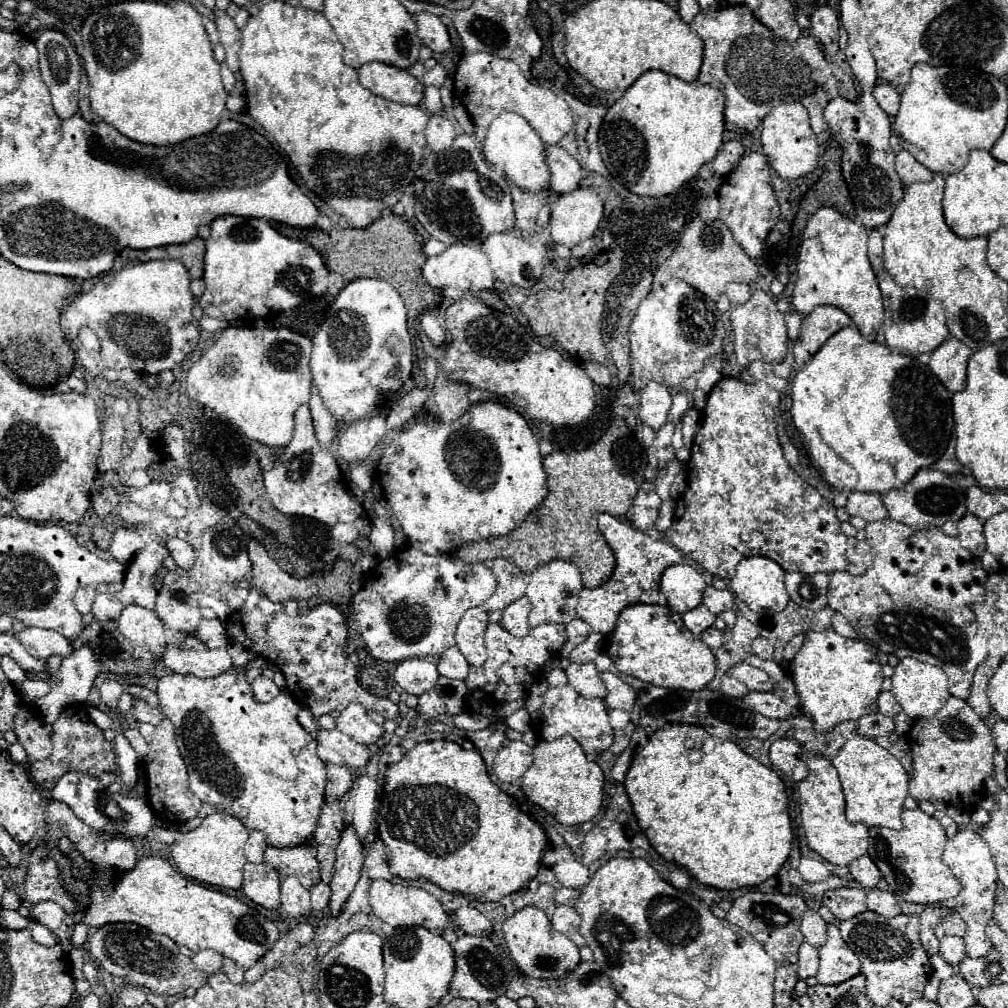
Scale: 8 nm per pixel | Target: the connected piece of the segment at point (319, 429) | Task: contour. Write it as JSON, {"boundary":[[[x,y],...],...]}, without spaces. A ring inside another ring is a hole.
{"boundary":[[[313,387],[311,389],[311,397],[309,397],[309,411],[311,411],[311,417],[313,417],[313,425],[315,425],[315,435],[317,435],[317,441],[323,449],[329,449],[331,443],[333,443],[333,437],[335,437],[335,425],[337,425],[337,419],[325,409],[317,389]]]}

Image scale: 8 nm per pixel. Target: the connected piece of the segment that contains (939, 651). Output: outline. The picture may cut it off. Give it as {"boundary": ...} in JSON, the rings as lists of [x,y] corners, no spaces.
{"boundary":[[[831,573],[829,577],[829,607],[839,611],[875,649],[893,653],[899,659],[915,657],[933,663],[949,675],[949,693],[967,699],[973,683],[973,673],[987,659],[987,643],[969,607],[955,611],[937,611],[927,603],[913,599],[893,599],[873,577],[851,573]]]}

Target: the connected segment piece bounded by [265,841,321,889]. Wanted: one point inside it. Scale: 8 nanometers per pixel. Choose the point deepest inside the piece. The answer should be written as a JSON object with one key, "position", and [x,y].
{"position":[299,860]}

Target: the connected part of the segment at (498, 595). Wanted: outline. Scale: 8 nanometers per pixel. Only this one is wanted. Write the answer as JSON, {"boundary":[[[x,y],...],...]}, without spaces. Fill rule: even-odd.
{"boundary":[[[495,559],[493,575],[497,579],[497,589],[483,603],[485,611],[505,609],[509,603],[517,601],[517,597],[523,597],[525,585],[527,585],[527,573],[523,573],[511,561],[507,561],[507,559]]]}

